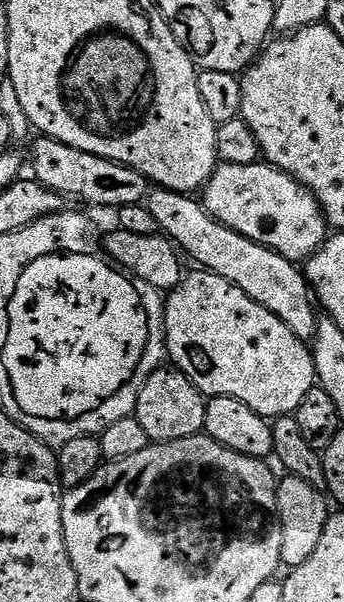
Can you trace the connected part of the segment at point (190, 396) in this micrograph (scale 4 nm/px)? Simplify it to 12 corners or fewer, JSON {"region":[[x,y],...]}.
{"region":[[161,367],[133,415],[152,443],[203,433],[208,398]]}

